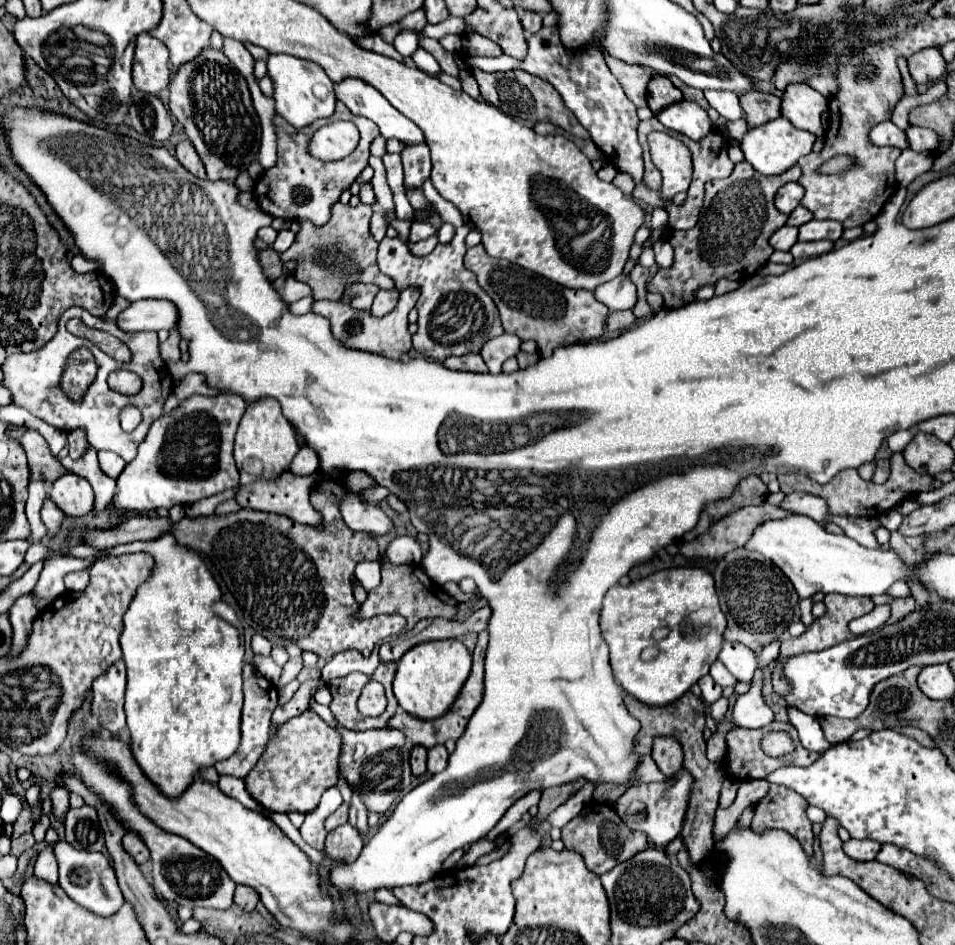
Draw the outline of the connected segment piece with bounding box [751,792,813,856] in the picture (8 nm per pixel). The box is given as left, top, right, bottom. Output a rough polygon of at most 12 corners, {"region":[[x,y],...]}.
{"region":[[769,792],[751,826],[783,828],[813,856],[813,832],[797,792]]}

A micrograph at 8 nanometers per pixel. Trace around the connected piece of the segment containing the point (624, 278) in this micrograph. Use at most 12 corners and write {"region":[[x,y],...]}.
{"region":[[627,274],[597,286],[609,310],[629,310],[637,300]]}

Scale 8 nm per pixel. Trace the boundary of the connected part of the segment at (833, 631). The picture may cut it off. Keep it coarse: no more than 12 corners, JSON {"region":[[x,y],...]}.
{"region":[[827,594],[827,612],[779,656],[815,652],[853,638],[849,622],[875,607],[870,597]]}

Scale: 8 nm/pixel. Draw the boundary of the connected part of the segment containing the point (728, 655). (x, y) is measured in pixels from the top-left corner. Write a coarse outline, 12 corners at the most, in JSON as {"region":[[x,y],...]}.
{"region":[[723,642],[719,660],[739,682],[753,682],[757,658],[737,642]]}

